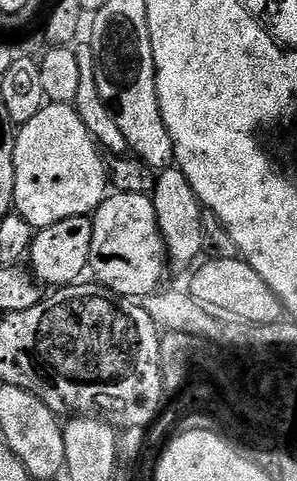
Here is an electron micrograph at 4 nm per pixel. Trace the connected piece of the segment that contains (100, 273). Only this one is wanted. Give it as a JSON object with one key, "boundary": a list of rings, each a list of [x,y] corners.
{"boundary":[[[115,191],[105,198],[92,219],[89,271],[94,274],[95,281],[119,296],[133,300],[143,300],[149,294],[157,293],[169,257],[151,197],[143,192]]]}

